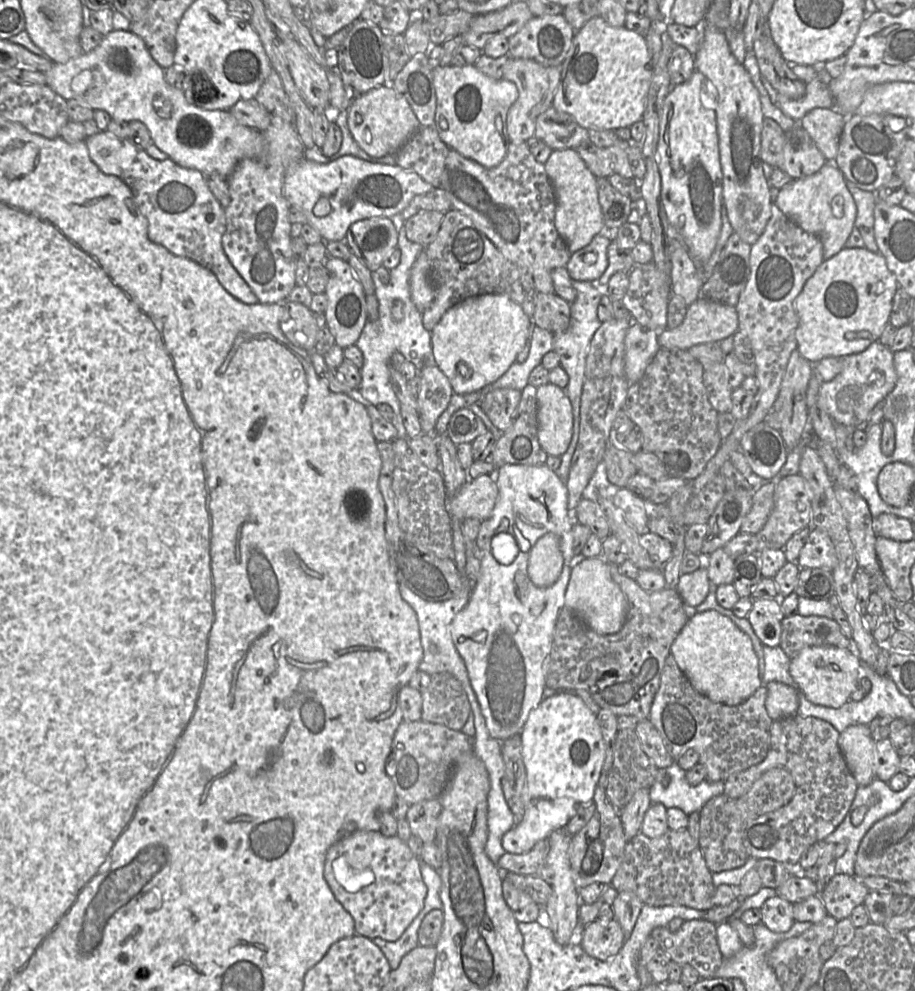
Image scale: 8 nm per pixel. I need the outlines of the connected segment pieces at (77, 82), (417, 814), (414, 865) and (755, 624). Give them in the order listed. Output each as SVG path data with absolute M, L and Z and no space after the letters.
M113 30L103 36L100 44L92 51L82 53L66 63L53 63L52 68L43 73L46 85L65 100L79 100L93 110L108 112L115 120L144 123L153 144L179 166L203 174L217 173L227 178L239 161L257 159L266 154L266 141L259 130L240 124L228 110L207 110L188 103L181 89L165 81L164 69L152 58L145 42L129 30Z
M437 798L411 804L406 815L411 833L424 843L435 842L441 811L442 805Z
M356 830L329 849L324 875L336 899L353 917L356 934L371 940L379 937L394 942L424 908L428 888L422 879L421 863L421 859L397 835L386 837L380 831Z
M753 599L747 619L763 645L776 647L780 646L784 617L780 599Z

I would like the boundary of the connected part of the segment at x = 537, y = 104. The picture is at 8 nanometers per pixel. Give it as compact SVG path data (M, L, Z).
M510 58L505 65L503 78L517 86L518 98L507 113L507 133L510 143L523 143L534 136L536 119L552 105L561 75L561 65L546 67L530 59Z

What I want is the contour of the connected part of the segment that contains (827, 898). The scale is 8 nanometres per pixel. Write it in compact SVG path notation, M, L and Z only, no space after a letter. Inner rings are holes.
M837 874L830 878L820 893L827 913L838 921L851 917L853 910L864 904L870 890L856 876Z

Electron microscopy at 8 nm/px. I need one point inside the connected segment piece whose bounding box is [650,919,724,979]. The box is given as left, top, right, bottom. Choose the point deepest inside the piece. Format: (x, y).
(695, 943)

